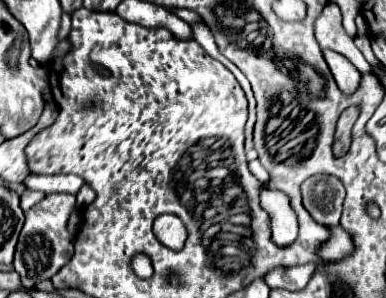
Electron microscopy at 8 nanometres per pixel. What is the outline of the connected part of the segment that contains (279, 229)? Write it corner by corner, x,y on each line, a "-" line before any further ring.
265,187
259,195
261,207
269,213
273,241
279,247
287,247
297,239
297,215
291,209
289,197
277,189

